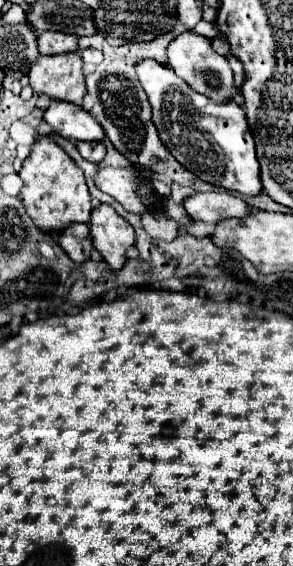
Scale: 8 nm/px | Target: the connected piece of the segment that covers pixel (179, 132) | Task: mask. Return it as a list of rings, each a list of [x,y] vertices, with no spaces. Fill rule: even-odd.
[[[153,59],[141,61],[137,65],[137,75],[153,107],[153,123],[161,141],[185,169],[227,191],[237,191],[249,197],[261,193],[263,185],[259,177],[255,141],[243,107],[239,107],[235,101],[209,101],[205,95],[195,93],[185,81],[181,81],[173,69],[159,65]]]

